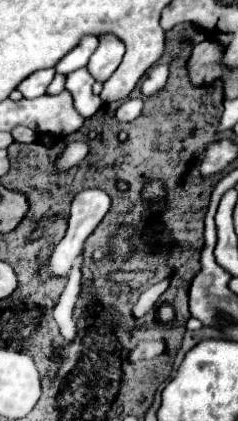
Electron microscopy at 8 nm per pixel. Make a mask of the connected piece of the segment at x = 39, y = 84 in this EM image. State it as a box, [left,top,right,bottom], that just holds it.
[19,69,55,99]

